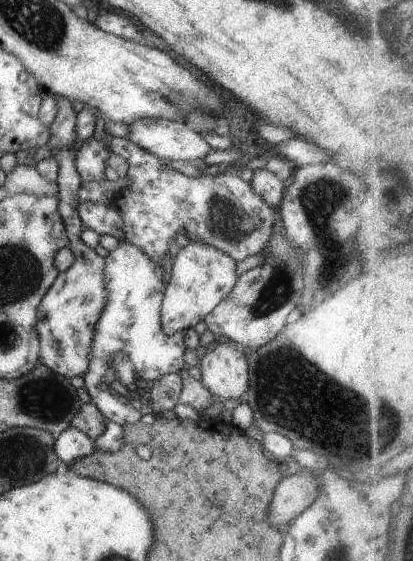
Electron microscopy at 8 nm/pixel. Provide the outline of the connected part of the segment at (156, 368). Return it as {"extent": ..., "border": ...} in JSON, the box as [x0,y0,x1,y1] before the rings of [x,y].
{"extent":[82,241,184,426],"border":[[[120,241],[104,257],[103,286],[105,304],[95,325],[93,340],[89,349],[89,364],[82,376],[91,402],[100,413],[119,426],[139,421],[140,413],[134,407],[118,405],[118,395],[104,383],[104,371],[110,367],[114,355],[134,357],[134,373],[142,381],[154,381],[164,374],[178,372],[184,363],[184,331],[166,335],[160,327],[160,306],[164,283],[160,265],[146,257],[135,245]]]}

